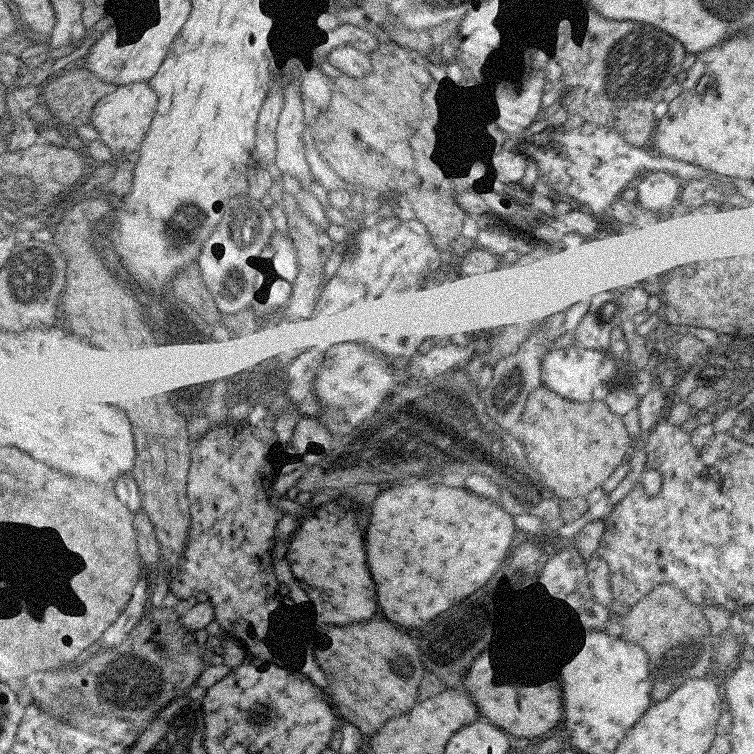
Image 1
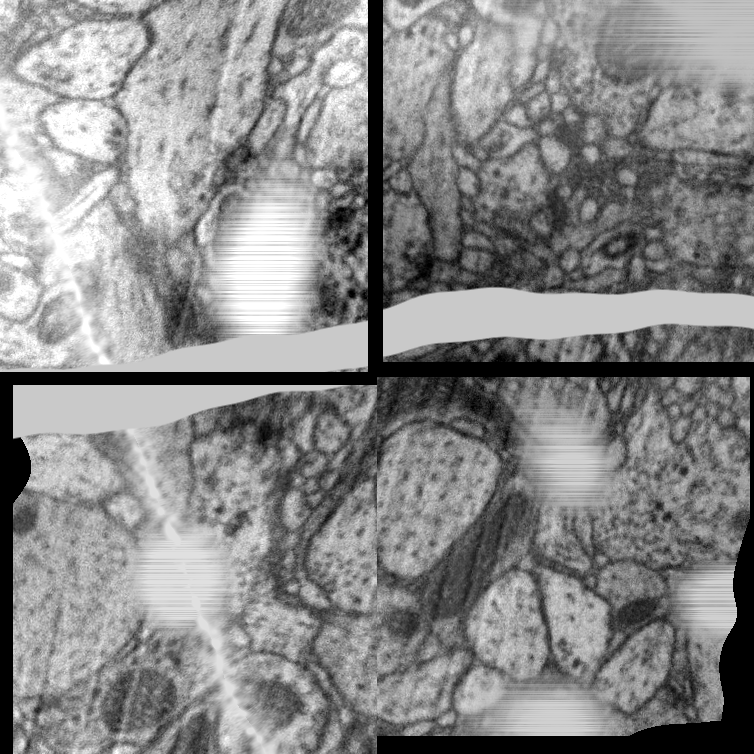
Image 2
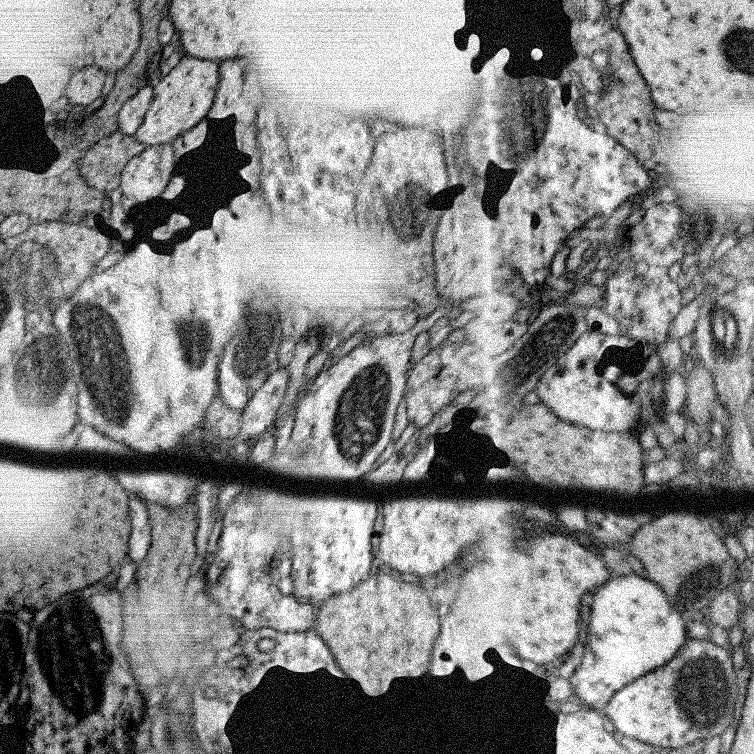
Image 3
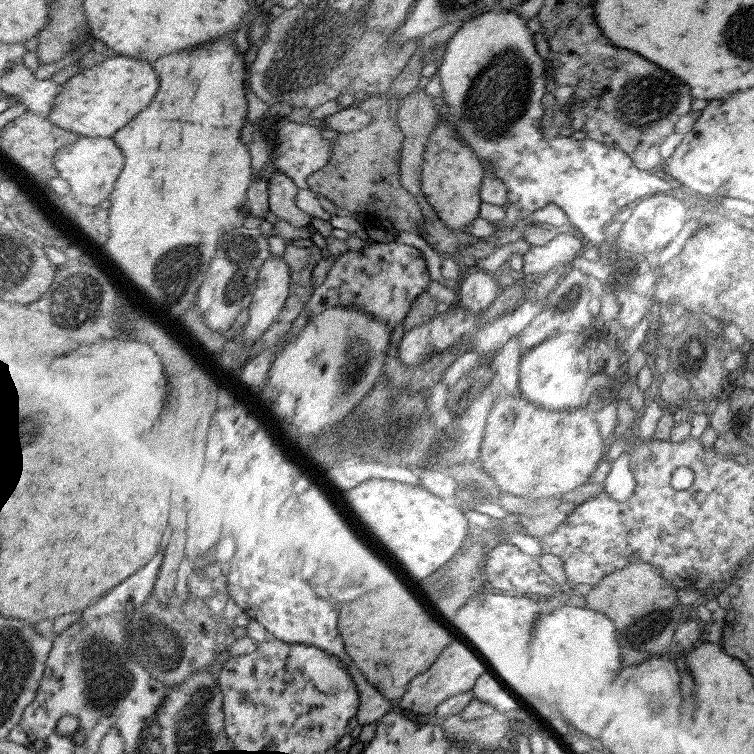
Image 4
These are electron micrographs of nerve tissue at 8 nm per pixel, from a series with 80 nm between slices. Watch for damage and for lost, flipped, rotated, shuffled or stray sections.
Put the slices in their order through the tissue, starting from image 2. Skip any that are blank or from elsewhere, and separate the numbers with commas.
2, 1, 4, 3

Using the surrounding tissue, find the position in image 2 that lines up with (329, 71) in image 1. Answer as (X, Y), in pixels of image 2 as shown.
(329, 86)

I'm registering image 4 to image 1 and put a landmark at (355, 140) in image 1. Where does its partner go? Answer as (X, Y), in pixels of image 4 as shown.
(349, 178)

